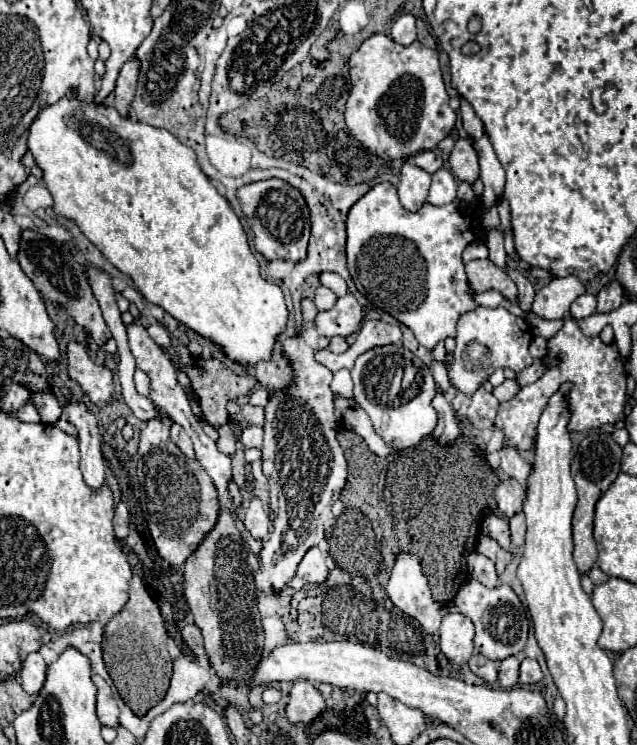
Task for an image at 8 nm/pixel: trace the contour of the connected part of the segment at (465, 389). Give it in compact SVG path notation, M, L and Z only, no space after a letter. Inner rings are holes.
M477 306L475 310L463 314L457 324L455 340L457 346L453 350L453 364L445 360L445 368L449 382L467 396L471 396L493 374L493 370L511 368L515 372L521 372L533 362L529 354L529 344L533 340L529 324L501 306L497 308Z

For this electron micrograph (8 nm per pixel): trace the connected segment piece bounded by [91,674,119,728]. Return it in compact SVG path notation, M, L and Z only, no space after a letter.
M93 674L91 680L97 686L97 716L99 716L99 722L103 726L117 728L119 726L119 708L117 708L117 702L113 698L111 686L97 674Z

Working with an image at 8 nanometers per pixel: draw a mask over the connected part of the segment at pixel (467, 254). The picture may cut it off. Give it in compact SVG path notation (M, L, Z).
M473 242L463 250L463 262L471 262L471 260L477 260L477 258L487 258L487 254L489 254L489 250L483 242Z

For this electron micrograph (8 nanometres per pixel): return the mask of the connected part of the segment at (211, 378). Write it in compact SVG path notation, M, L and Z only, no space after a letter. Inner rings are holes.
M199 358L195 360L197 366L189 366L187 374L191 376L193 388L199 394L205 420L213 426L225 424L227 422L225 404L239 396L247 396L257 382L249 374L235 374L233 370L225 368L219 360L213 358L209 358L207 362Z

